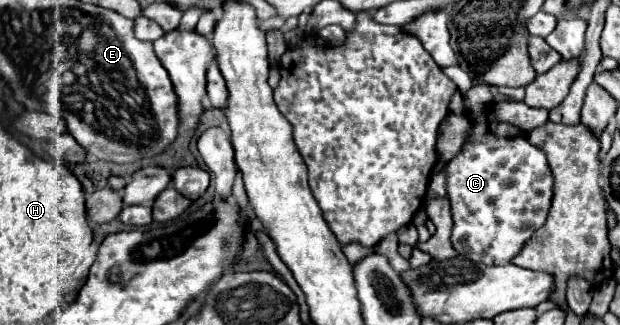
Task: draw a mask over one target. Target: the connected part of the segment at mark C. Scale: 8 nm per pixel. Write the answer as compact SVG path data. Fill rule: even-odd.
M478 83L464 93L464 111L472 127L460 153L446 165L446 191L454 221L450 239L456 253L476 263L504 265L510 263L520 253L520 247L524 247L524 243L534 235L534 231L546 223L552 203L552 169L548 167L544 151L538 151L538 147L522 137L524 131L496 119L492 89L494 87L488 83Z

